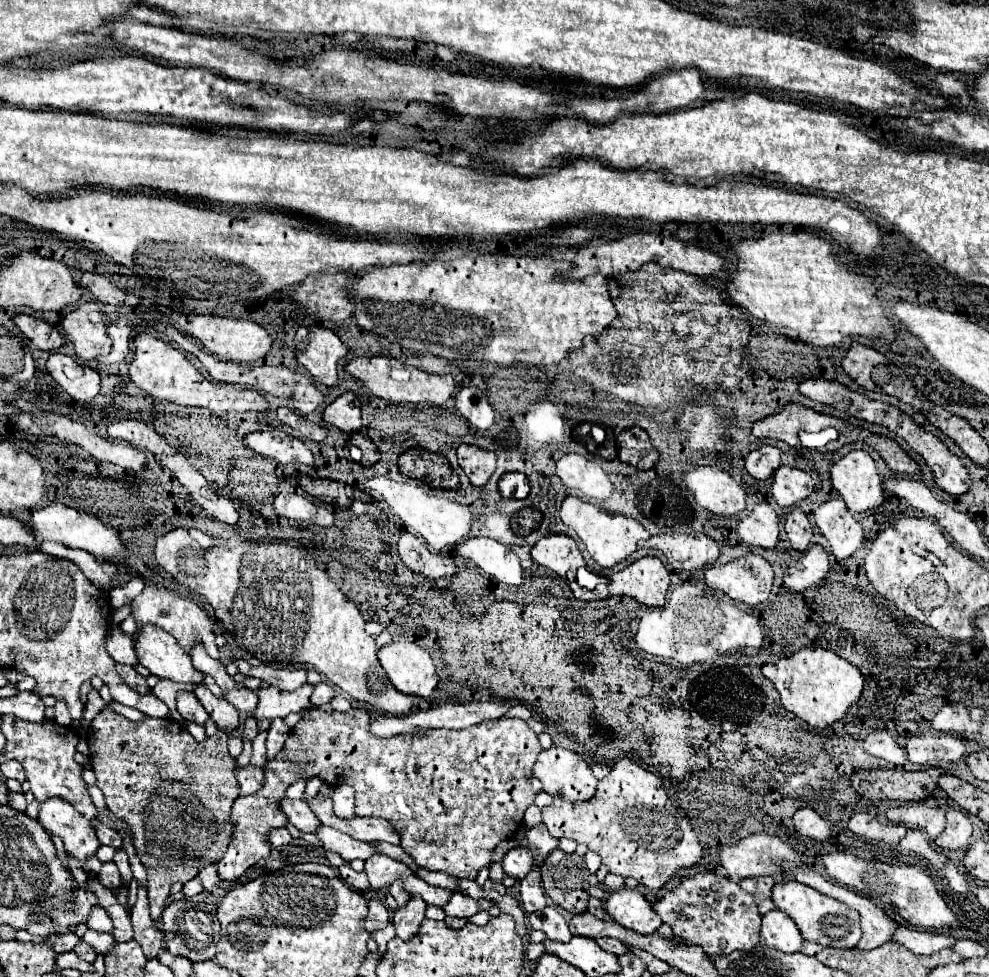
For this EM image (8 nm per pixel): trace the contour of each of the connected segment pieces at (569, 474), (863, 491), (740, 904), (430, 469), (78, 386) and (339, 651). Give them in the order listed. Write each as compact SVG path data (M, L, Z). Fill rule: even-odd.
M580 454L562 456L562 460L556 464L556 470L568 488L582 492L586 498L608 500L612 494L612 482L608 474Z
M852 450L832 464L832 486L840 492L850 512L868 512L886 502L874 460L862 450Z
M698 872L682 878L674 890L654 904L662 922L670 924L674 934L688 944L698 944L706 954L730 954L734 950L752 950L760 944L760 912L750 894L730 878L712 872Z
M420 446L404 450L398 458L398 468L402 476L422 480L430 488L442 490L458 488L458 474L452 470L450 462L442 454L424 450Z
M52 354L48 358L50 376L78 402L92 402L100 392L100 376L88 364L64 356Z
M316 560L308 564L308 580L312 586L312 600L308 608L308 632L304 632L304 648L300 648L300 664L310 664L358 702L366 702L390 716L412 714L416 698L406 696L390 686L388 676L380 668L376 656L376 636L364 632L366 620L360 608L338 588L338 584L324 570L316 566Z

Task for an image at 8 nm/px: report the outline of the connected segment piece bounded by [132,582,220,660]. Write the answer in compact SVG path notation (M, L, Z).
M148 582L146 588L134 598L132 602L132 616L134 616L134 622L136 622L136 632L134 636L146 626L146 624L152 624L152 626L158 626L162 630L166 630L168 634L172 634L180 646L190 652L192 646L198 642L206 648L208 656L210 658L220 658L220 652L218 652L218 646L214 644L214 632L212 632L212 624L210 624L210 616L196 604L192 602L190 598L186 596L180 596L178 592L174 592L172 588L166 588L166 586L158 586L158 584L152 584Z

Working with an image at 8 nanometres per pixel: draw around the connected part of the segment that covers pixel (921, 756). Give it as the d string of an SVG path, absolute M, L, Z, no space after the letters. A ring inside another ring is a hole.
M924 734L924 736L912 736L906 742L906 752L912 764L946 766L958 762L964 756L966 746L956 736Z

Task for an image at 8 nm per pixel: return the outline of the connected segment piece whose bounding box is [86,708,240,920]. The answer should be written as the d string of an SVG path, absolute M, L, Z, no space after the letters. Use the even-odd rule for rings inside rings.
M102 708L92 720L86 740L90 748L90 764L96 774L96 786L102 790L108 810L132 828L134 848L148 872L148 898L154 902L150 914L152 920L158 920L170 894L170 886L174 882L186 884L202 868L222 860L228 848L228 840L232 836L230 808L240 794L234 778L236 762L230 758L226 748L228 736L218 730L208 740L198 742L174 720L146 718L142 722L130 722L112 708Z

